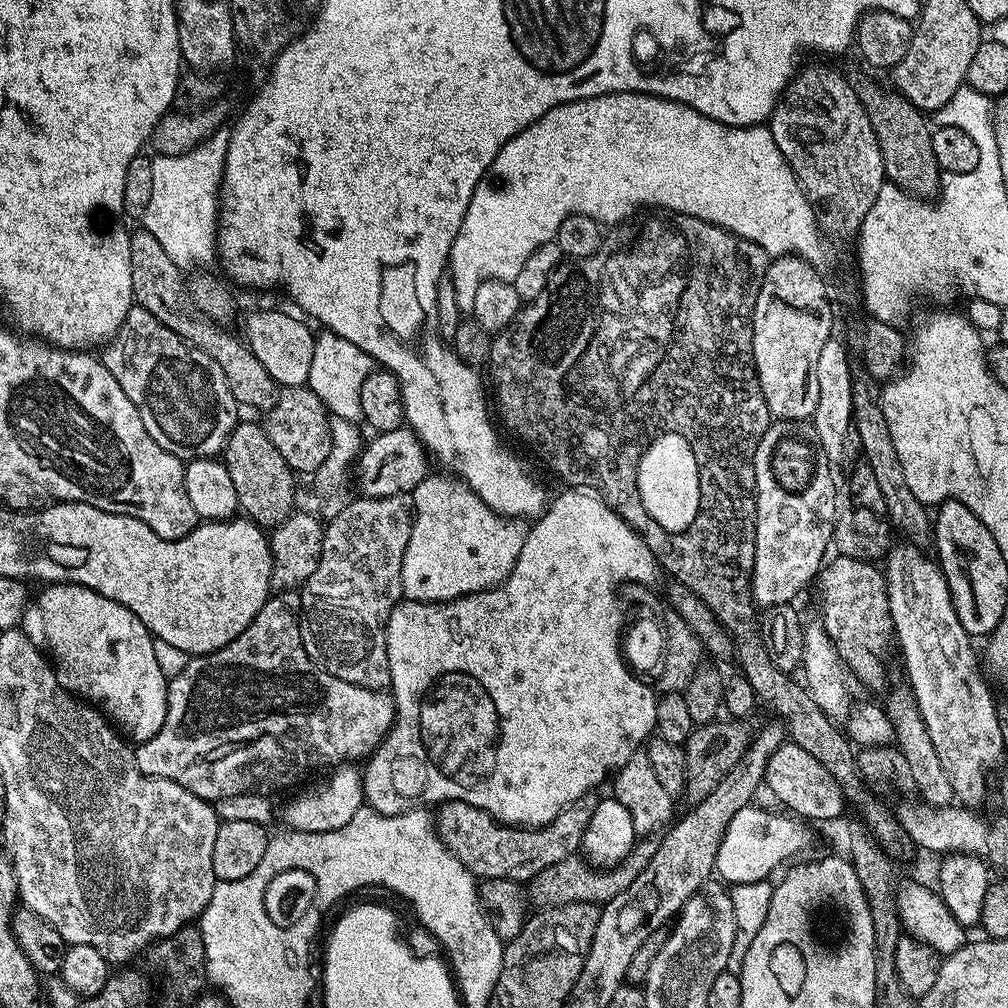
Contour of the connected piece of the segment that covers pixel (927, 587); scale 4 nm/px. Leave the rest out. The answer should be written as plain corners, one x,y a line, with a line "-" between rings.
912,544
893,547
886,556
892,631
904,654
907,683
926,722
930,742
934,742
950,778
955,799
964,806
977,806
988,788
988,771
1001,763
1006,752
998,727
997,697
988,689
989,681
982,673
978,652
972,649
973,641
958,622
944,572
929,556
923,556

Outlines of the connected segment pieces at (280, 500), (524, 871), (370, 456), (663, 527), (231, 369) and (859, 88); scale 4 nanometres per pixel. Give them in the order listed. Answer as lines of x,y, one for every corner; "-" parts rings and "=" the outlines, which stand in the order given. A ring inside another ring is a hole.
237,423
236,429
230,434
228,444
224,447
222,461
229,471
231,481
234,482
239,511
247,519
259,524
265,530
271,530
292,515
297,507
297,477
286,462
286,458
278,454
274,442
270,442
270,438
259,423
=
446,800
434,812
436,834
440,841
452,851
471,870
473,876
489,880
490,878
506,878
517,882
527,882
535,872
543,870
546,862
551,862
565,855
564,840
560,836
552,836
544,848
541,833
519,826
501,824
499,820
478,810
478,806
470,806
461,800
=
401,426
371,437
354,465
354,480
360,483
360,492
365,496
399,496
411,494
425,476
429,475
430,456
425,445
420,443
415,432
407,426
=
660,434
646,440
638,452
638,458
634,462
634,474
630,479
633,480
638,494
635,513
648,522
653,533
664,535
670,527
686,527
694,522
698,502
698,476
692,454
678,436
-
660,492
668,493
660,497
-
672,492
680,493
675,496
=
143,230
133,231
130,235
130,282
132,283
132,299
139,307
150,310
162,326
174,330
182,340
198,346
214,362
222,366
222,374
226,374
226,386
230,386
230,394
234,394
237,405
248,408
267,410
274,406
278,395
278,385
270,374
266,374
266,366
254,358
247,343
239,335
227,336
221,325
211,321
201,312
197,312
191,299
189,289
182,270
162,250
158,238
=
867,71
856,72
850,76
854,94
862,102
870,118
870,126
878,138
878,150
882,154
885,177
896,184
903,192
917,198
932,198
940,191
942,169
934,158
932,132
926,121
925,113
919,112
910,101
899,92
887,87
879,88
-
865,72
865,73
864,73
-
888,91
888,92
887,92

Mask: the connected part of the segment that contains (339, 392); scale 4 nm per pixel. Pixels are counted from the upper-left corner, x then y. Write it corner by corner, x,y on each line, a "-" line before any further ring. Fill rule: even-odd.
327,330
321,331
314,342
314,359
310,365
310,378
306,385
327,406
333,417
348,419
356,422
363,417
362,382
374,371
374,361
370,354
358,350
354,342
346,342
338,334

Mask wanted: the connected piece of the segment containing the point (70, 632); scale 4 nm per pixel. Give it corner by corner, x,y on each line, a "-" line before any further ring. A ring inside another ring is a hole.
48,584
41,588
44,589
37,596
35,593
25,605
24,616
19,622
19,627
26,634
26,638
30,638
30,642
34,642
34,646
40,649
54,665
60,678
60,685
67,692
72,693
73,696
99,709
121,733
127,734
133,741
143,742
154,738
154,734
158,734
158,730
162,730
162,722
166,718
169,677
162,674
162,666
158,666
158,658
154,658
154,637
152,633
146,630
146,626
142,626
142,622
136,615
130,610
126,610
126,606
122,606
118,602
114,602
110,598
106,598
102,594
90,590
86,586
82,586
81,584

